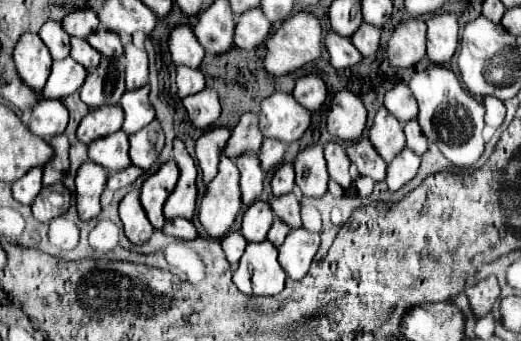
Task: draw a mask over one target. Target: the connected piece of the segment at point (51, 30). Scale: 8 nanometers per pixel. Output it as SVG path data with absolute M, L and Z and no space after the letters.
M46 21L40 29L40 37L50 49L52 59L64 59L70 55L70 35L64 33L60 21Z

